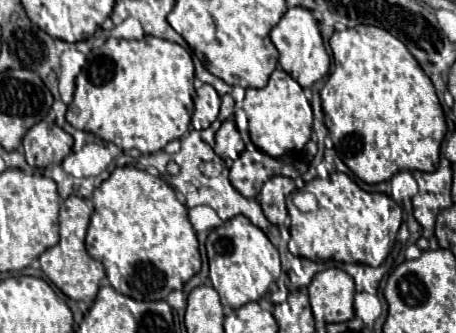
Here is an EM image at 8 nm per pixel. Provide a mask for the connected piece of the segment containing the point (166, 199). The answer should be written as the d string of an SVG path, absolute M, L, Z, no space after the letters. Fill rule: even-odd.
M115 167L109 179L105 179L93 193L93 215L87 229L87 253L101 261L107 273L109 283L119 293L133 297L137 301L161 301L175 289L183 289L183 285L199 273L201 269L201 253L197 235L189 223L187 207L179 203L175 191L161 179L153 177L137 167Z

